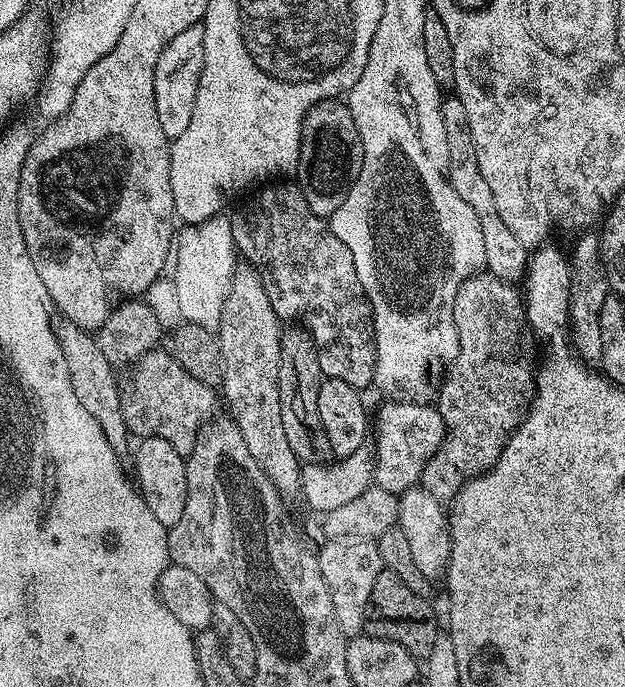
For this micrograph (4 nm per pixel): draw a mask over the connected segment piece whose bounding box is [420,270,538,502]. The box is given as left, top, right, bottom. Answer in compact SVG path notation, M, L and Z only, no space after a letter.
M487 270L468 276L454 294L454 326L458 334L456 356L447 365L448 377L440 388L438 407L444 423L444 441L426 462L420 484L435 500L451 501L467 480L480 476L494 466L506 446L509 435L515 432L530 407L534 391L534 369L538 364L538 341L524 314L522 296L509 281Z

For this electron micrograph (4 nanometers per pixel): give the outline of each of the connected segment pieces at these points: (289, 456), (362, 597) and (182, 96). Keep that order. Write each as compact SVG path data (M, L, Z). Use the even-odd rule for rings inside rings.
M249 266L237 267L222 302L218 339L224 388L222 400L228 403L231 419L242 431L243 441L261 470L276 488L283 503L299 499L300 469L297 456L289 448L282 427L282 402L278 394L281 321L263 290L259 274Z
M332 538L327 541L329 544L324 549L319 549L318 559L322 578L326 578L326 586L330 590L330 598L334 598L334 610L338 614L338 626L342 626L344 635L351 638L359 636L365 631L364 623L370 620L370 605L372 603L372 591L374 581L384 568L384 563L380 557L380 551L375 540L365 540L363 538Z
M200 24L174 34L174 38L164 43L162 54L158 54L158 62L154 66L154 102L158 110L158 126L162 126L162 134L166 134L169 142L176 140L178 134L190 126L203 69L204 30Z

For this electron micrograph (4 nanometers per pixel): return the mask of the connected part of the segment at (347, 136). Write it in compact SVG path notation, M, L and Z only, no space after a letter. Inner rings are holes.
M333 98L310 106L300 127L298 184L314 214L331 218L334 210L342 206L348 189L362 170L363 153L358 126L354 126L347 103Z

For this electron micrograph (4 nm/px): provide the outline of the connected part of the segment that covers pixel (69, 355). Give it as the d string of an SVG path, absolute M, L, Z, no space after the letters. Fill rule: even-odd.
M61 319L55 325L56 341L60 344L60 355L66 362L66 370L70 374L70 386L74 386L74 395L82 402L82 410L94 414L94 422L102 426L102 434L106 434L106 442L117 454L123 453L123 448L130 441L130 433L122 418L120 409L121 385L116 385L114 366L102 354L97 337L91 331L78 327L74 322Z

